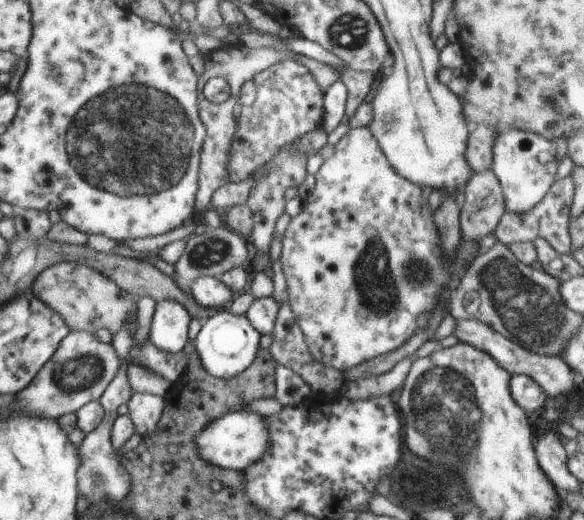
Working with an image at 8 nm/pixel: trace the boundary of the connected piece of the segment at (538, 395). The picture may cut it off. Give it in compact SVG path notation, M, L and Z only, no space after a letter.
M514 374L511 376L510 392L511 397L530 415L536 409L547 409L550 406L548 397L543 392L543 389L524 374Z

